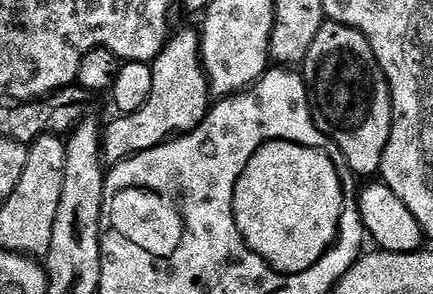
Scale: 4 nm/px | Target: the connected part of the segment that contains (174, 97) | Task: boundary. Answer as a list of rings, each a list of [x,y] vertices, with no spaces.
[[[197,30],[175,33],[156,59],[154,91],[150,99],[132,114],[122,114],[105,129],[104,142],[114,146],[118,156],[151,150],[175,136],[195,130],[207,116],[212,105],[212,82],[204,69],[203,39]]]

